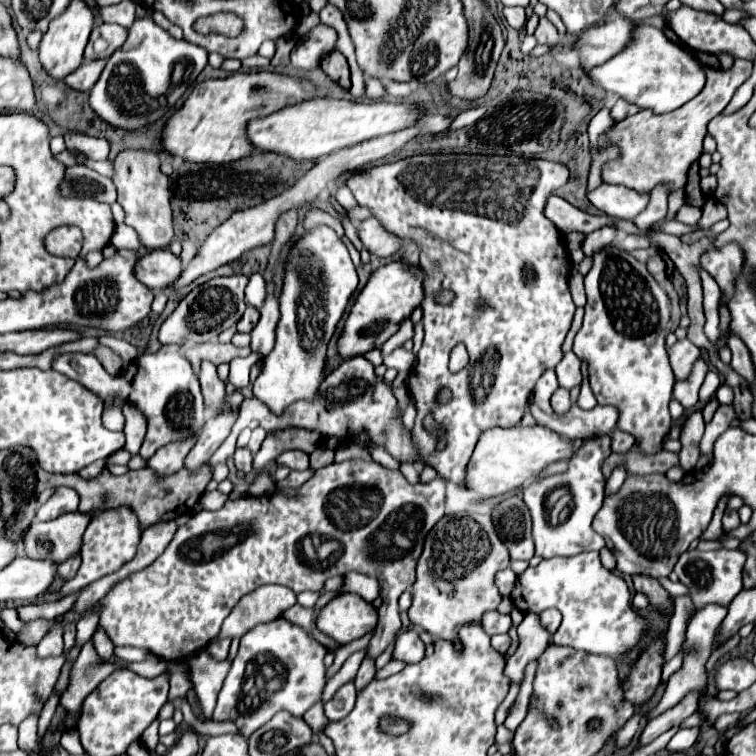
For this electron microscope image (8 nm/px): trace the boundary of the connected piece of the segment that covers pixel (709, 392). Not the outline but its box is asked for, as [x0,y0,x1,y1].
[700,373,720,403]

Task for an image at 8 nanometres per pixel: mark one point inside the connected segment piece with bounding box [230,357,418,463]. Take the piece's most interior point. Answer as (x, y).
(351, 399)

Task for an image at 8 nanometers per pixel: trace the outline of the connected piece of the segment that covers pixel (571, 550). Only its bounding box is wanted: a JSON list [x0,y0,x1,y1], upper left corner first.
[524,435,610,559]

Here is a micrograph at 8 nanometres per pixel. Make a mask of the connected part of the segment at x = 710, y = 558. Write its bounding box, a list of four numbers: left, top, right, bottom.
[674,549,744,607]

